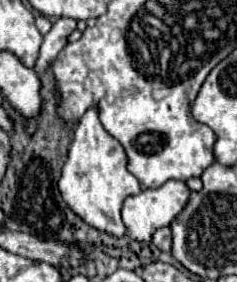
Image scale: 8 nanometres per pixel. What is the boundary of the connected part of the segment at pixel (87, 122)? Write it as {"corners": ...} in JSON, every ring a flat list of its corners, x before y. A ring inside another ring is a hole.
{"corners":[[91,108,79,120,73,140,69,146,69,156,61,172,59,192,69,208,81,216,89,226,109,232,111,236,123,236,125,224,121,220,121,206,127,196,141,192,139,180,127,170,127,156,123,146,105,132,99,122,97,110]]}

